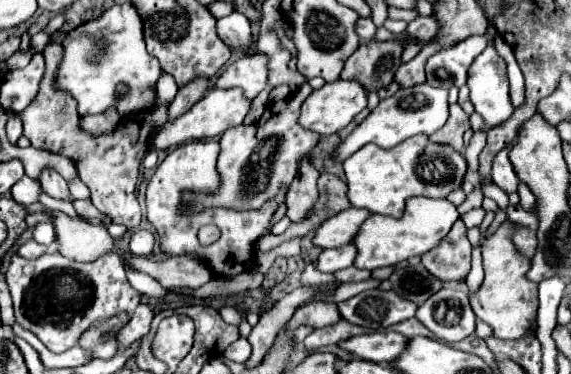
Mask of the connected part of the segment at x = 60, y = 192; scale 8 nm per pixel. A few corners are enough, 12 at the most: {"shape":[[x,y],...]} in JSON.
{"shape":[[45,168],[39,182],[45,194],[69,198],[69,186],[57,170]]}

